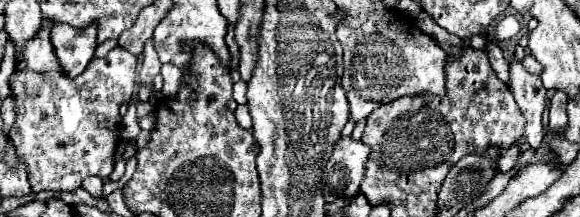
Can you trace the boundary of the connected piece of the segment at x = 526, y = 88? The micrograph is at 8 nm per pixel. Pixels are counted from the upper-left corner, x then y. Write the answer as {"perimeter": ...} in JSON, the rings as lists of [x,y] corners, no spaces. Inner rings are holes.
{"perimeter":[[[514,60],[510,64],[510,92],[514,94],[514,100],[526,118],[524,138],[530,148],[536,150],[544,138],[542,110],[546,106],[546,88],[542,86],[540,76],[526,72],[524,66]]]}

